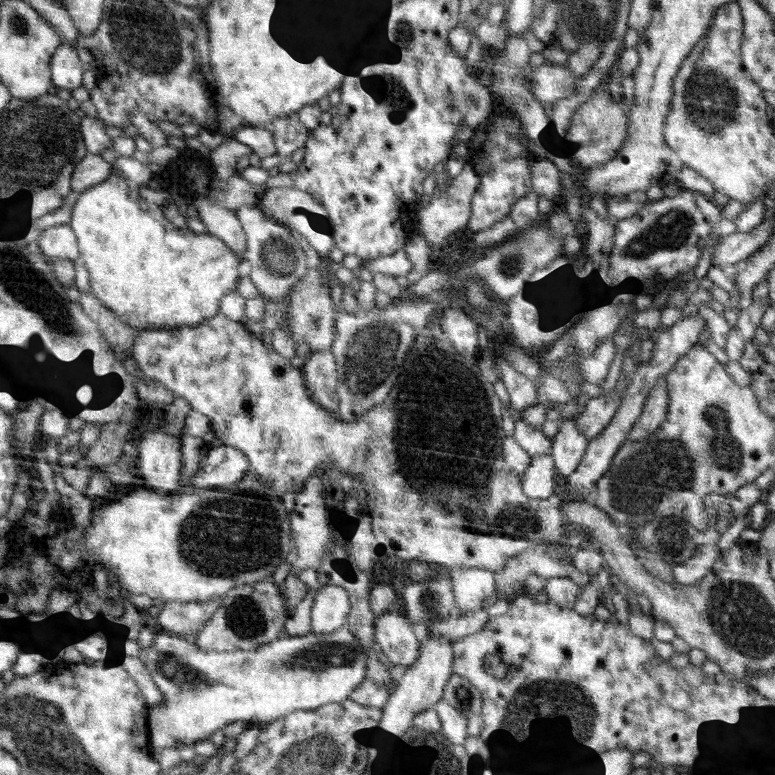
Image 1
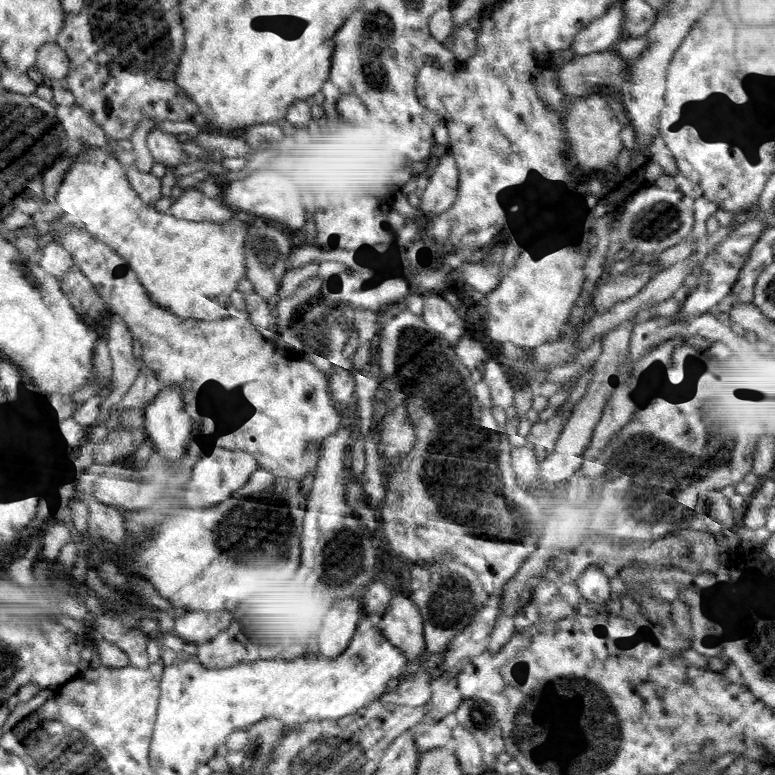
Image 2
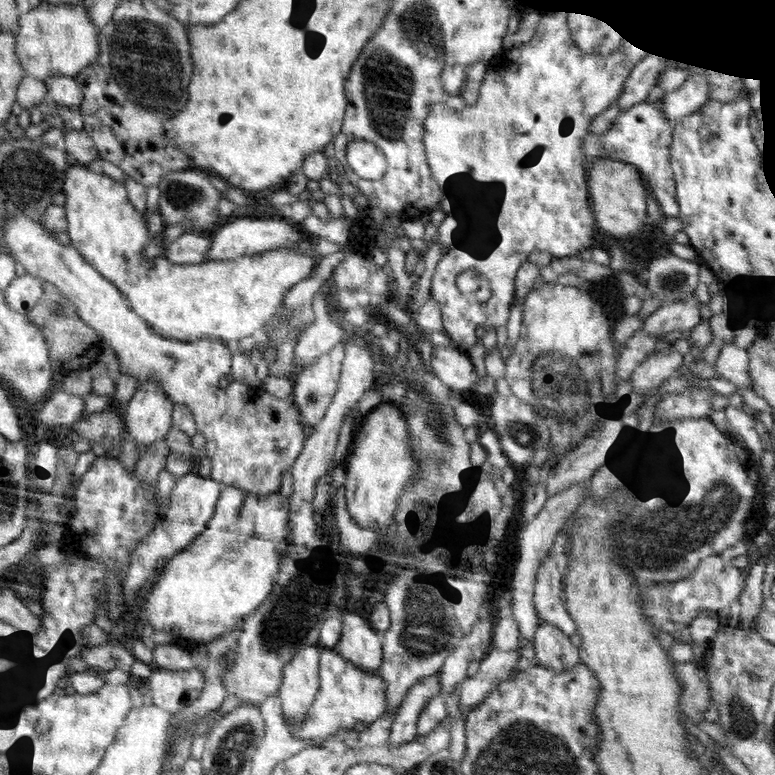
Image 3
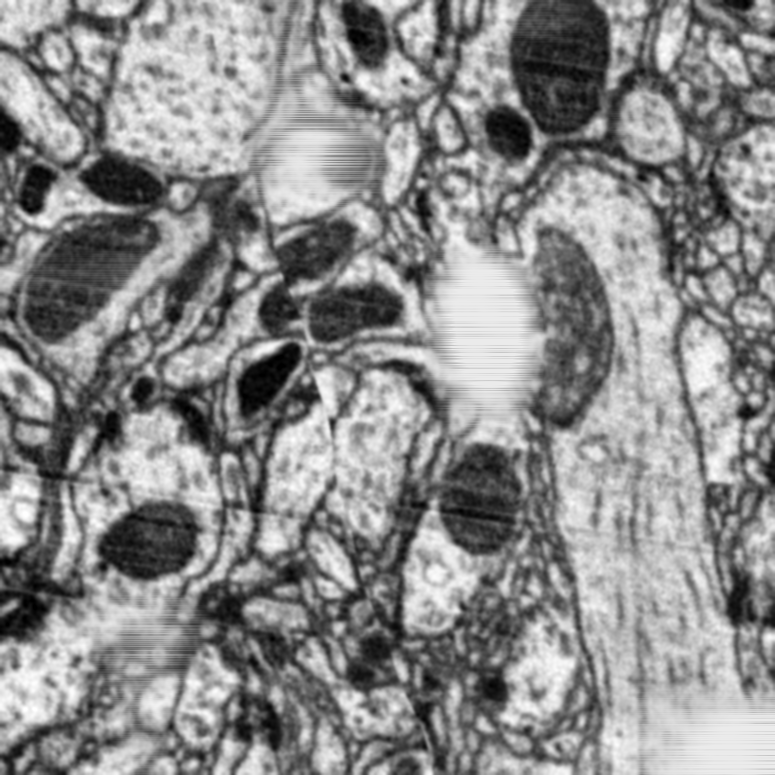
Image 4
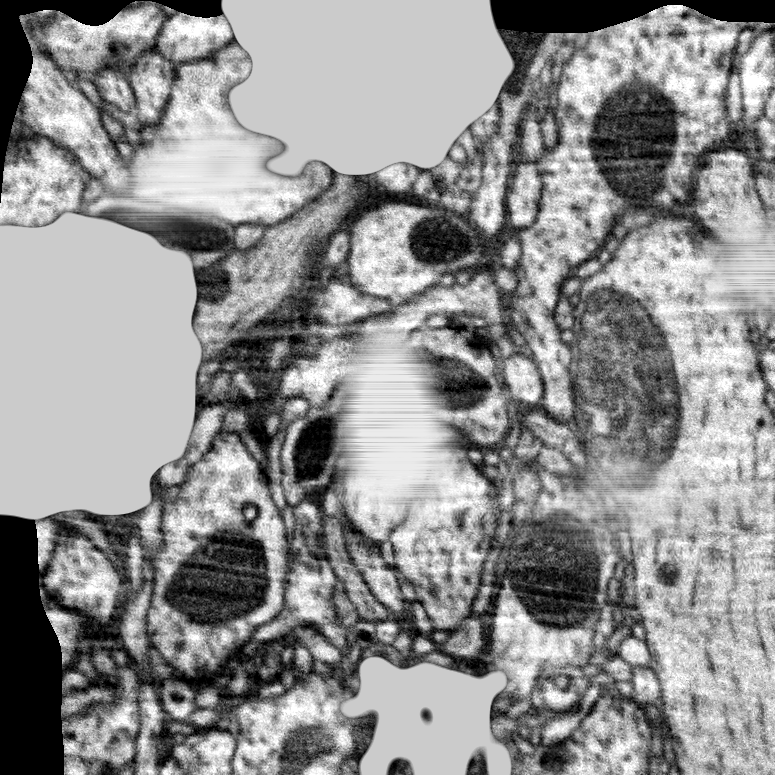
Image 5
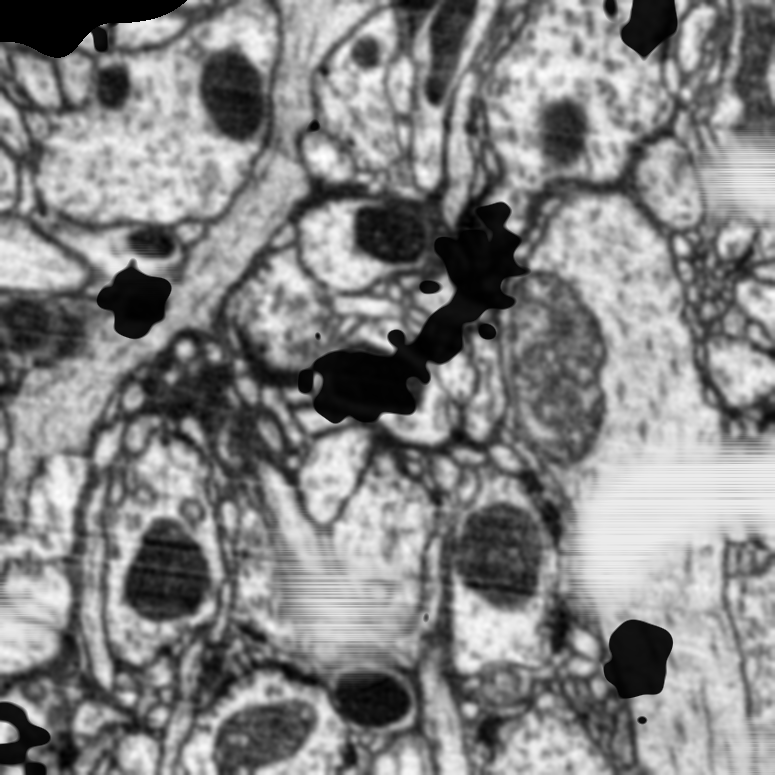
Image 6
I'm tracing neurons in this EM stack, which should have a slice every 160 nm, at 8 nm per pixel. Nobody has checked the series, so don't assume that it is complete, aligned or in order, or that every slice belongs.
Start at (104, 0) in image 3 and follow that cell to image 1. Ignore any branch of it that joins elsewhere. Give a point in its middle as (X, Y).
(84, 2)

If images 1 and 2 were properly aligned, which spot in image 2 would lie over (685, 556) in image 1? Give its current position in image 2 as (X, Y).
(699, 563)

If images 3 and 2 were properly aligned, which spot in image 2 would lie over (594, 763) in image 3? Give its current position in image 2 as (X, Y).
(633, 717)

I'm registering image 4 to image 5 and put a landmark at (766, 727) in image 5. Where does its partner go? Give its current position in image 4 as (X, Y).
(691, 648)

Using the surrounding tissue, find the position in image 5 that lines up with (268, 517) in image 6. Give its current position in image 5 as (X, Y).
(328, 517)

